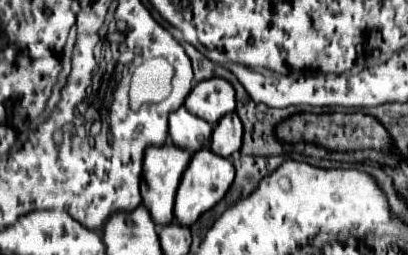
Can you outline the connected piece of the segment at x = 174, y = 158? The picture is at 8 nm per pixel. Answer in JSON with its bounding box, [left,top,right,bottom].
[142,143,190,225]

